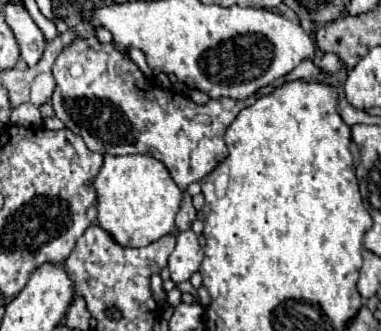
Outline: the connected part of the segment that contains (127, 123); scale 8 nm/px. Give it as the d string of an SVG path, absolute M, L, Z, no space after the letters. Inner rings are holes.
M76 36L68 46L64 46L64 50L58 54L52 66L52 76L56 78L56 90L50 100L54 116L60 118L68 130L82 136L90 152L114 154L114 156L148 154L152 158L158 158L168 168L172 180L178 184L180 190L186 190L188 184L202 180L228 156L228 148L224 146L224 132L230 126L230 122L238 116L238 112L254 102L254 98L246 98L246 100L218 98L200 106L182 94L176 94L172 90L162 90L158 86L156 92L146 92L146 90L154 90L154 84L126 56L126 50L118 50L112 42L100 44L96 36L90 38ZM196 114L208 114L210 122L208 124L194 122L192 118Z

